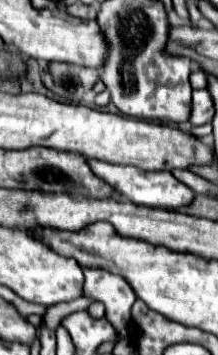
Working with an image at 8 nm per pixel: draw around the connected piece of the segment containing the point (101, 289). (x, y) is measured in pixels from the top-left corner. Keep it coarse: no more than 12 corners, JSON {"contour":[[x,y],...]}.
{"contour":[[83,269],[83,297],[101,301],[105,317],[133,335],[135,293],[121,275]]}

